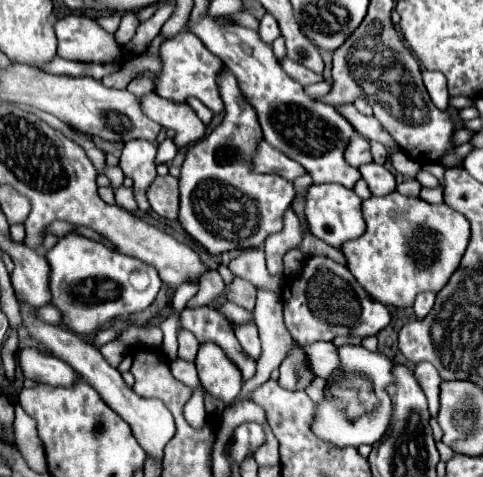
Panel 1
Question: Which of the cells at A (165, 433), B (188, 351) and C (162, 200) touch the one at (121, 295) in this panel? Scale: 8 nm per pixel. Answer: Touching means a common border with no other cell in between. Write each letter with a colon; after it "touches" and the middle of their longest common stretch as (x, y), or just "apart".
A: touches (74, 331)
B: apart
C: apart

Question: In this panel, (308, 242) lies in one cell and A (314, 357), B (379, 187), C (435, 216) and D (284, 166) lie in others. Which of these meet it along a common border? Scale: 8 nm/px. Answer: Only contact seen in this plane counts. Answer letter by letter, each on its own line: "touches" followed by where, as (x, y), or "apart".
A: apart
B: apart
C: touches (344, 256)
D: apart

